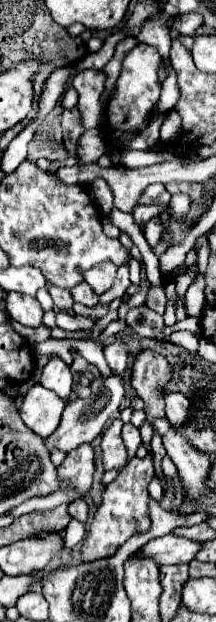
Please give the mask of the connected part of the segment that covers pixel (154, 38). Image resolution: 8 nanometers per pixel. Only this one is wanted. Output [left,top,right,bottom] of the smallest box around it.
[136,20,172,58]

